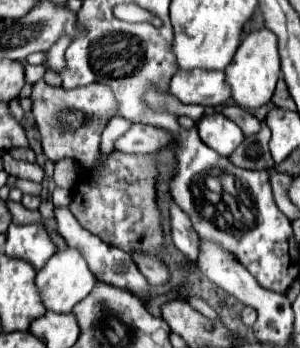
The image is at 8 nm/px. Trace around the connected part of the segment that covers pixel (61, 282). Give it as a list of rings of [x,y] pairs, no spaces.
[[[68,247],[64,251],[58,251],[48,263],[44,269],[38,271],[36,275],[36,287],[38,287],[38,293],[44,301],[44,307],[48,311],[58,311],[58,313],[70,313],[72,307],[76,303],[80,303],[94,287],[94,273],[90,271],[86,259],[74,249],[74,247]]]

